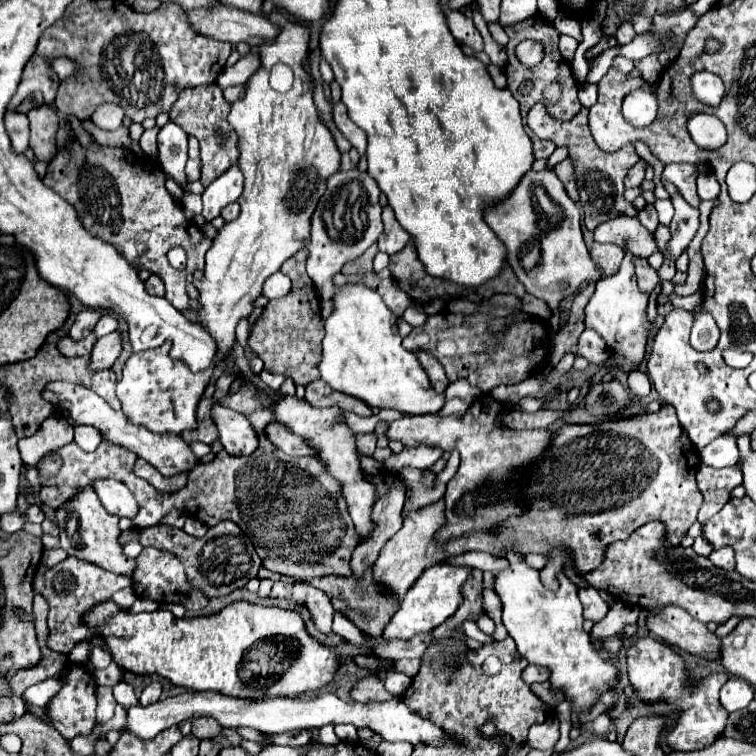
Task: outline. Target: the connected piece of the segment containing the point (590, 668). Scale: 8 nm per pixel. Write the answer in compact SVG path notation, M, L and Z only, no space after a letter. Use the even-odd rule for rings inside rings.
M500 553L510 561L508 569L496 573L494 591L502 599L502 621L508 629L508 635L514 639L518 653L534 665L542 665L550 671L550 687L562 691L566 701L572 705L572 721L580 715L590 713L590 709L600 701L600 697L620 685L622 673L616 667L614 659L604 659L598 651L598 645L582 629L582 603L576 595L576 585L560 575L560 587L548 591L538 577L538 571L528 567L522 561L520 553ZM546 625L556 627L556 635L546 633Z

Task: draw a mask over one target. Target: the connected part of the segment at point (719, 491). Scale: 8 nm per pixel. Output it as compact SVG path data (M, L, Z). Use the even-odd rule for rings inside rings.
M700 465L696 473L698 489L704 495L704 503L698 513L698 521L704 523L730 499L734 487L742 483L742 469L738 465L726 469L712 469L708 465Z

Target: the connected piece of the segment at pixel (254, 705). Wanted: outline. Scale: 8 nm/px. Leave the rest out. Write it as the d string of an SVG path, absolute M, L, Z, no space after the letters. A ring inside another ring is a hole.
M200 691L200 693L180 693L168 699L160 699L158 703L152 703L148 707L134 705L128 709L126 725L122 729L112 729L106 733L108 743L116 743L122 733L132 733L138 739L154 739L160 731L178 725L186 719L206 715L214 717L222 727L252 727L262 733L288 733L296 729L310 729L310 727L322 727L326 723L352 723L354 727L370 727L372 731L380 733L384 741L408 741L412 745L416 743L432 743L432 745L444 745L454 743L454 739L432 725L430 721L422 719L414 711L410 711L402 699L390 699L386 703L344 703L334 693L322 691L318 697L300 697L300 699L268 699L268 701L248 701L248 699L234 699L212 691Z

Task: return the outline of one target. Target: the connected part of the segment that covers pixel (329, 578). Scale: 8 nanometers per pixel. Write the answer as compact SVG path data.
M368 569L368 573L362 579L352 579L352 577L338 577L338 575L326 575L326 577L316 577L316 579L308 579L310 585L314 585L316 589L324 591L332 601L334 601L334 609L342 611L362 633L370 635L370 637L380 637L382 629L386 627L386 623L390 621L390 617L394 615L394 611L398 609L398 603L392 603L392 599L388 601L388 597L384 597L384 593L378 589L378 585L372 581L372 571Z

